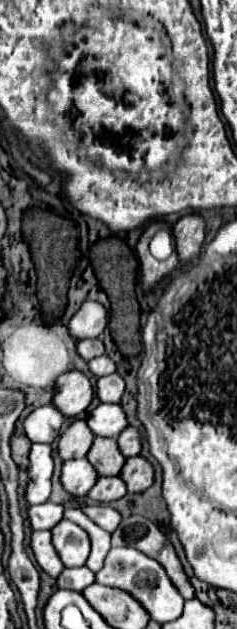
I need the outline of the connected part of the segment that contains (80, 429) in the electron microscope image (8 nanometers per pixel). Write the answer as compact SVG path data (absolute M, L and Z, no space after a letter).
M76 420L60 438L60 458L84 458L94 442L94 434L88 430L86 420Z

